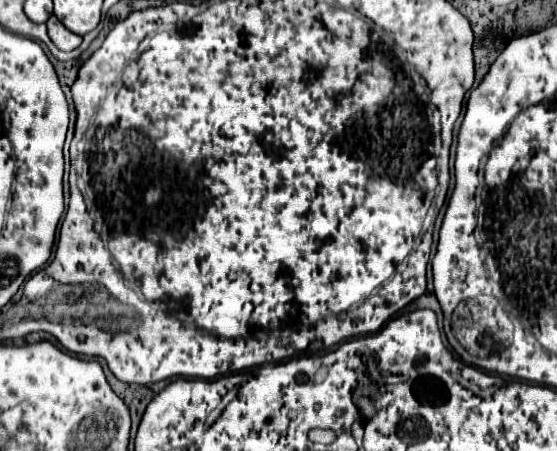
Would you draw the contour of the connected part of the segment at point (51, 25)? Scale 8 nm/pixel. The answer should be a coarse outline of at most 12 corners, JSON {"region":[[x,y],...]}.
{"region":[[55,16],[47,20],[47,34],[63,52],[81,44]]}

